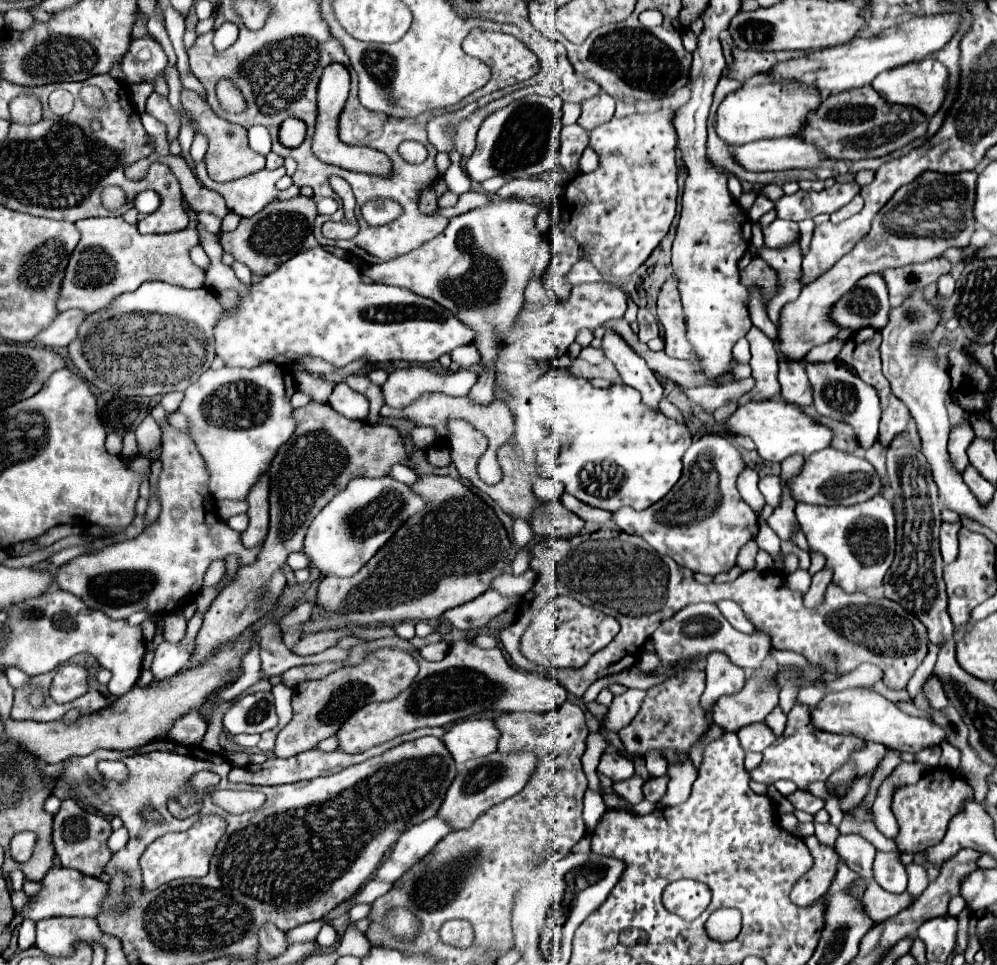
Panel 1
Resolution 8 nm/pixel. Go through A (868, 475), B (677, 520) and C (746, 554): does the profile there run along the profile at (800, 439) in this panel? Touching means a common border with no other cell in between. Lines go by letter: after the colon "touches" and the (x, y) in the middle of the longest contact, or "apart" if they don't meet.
A: touches (816, 451)
B: touches (727, 436)
C: apart

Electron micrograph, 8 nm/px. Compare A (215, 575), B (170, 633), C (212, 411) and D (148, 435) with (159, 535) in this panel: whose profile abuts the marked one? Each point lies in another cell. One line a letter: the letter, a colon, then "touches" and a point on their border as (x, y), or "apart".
A: touches (208, 567)
B: touches (171, 612)
C: touches (204, 466)
D: touches (160, 442)

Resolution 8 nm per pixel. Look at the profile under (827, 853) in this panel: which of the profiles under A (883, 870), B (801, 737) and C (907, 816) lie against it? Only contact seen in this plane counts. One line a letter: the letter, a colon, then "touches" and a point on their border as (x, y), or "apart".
A: apart
B: apart
C: apart

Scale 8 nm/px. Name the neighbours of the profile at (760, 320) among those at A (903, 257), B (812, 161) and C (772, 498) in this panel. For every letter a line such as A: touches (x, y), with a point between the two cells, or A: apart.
A: touches (777, 333)
B: apart
C: apart

